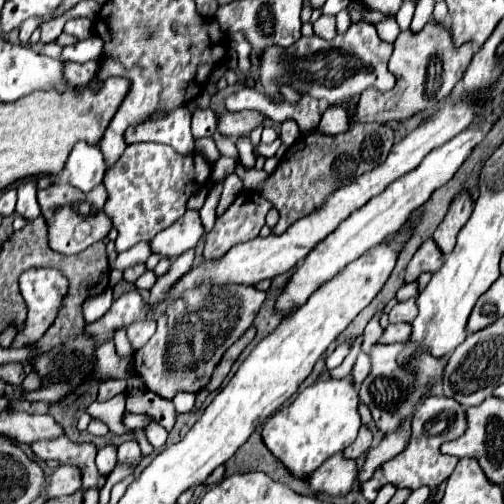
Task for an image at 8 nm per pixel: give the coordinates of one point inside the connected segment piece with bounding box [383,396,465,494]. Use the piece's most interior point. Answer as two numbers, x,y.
436,419

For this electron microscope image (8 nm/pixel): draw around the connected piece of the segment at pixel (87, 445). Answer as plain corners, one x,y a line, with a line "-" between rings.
61,436
49,442
35,442
33,452
41,460
59,460
61,464
79,468
83,474
85,488
93,488
93,486
101,488
105,484
105,478
95,468
97,448
93,442
73,442
67,436

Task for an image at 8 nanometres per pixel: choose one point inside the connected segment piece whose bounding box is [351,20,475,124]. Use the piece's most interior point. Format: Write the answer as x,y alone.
417,58

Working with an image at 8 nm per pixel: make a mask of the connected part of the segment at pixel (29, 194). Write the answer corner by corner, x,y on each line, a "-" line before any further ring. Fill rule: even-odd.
29,180
29,182
23,182
17,186
17,210
15,214
25,218
27,222
35,220
37,216
41,216
41,210
39,210
39,204
37,204
37,188
35,188
35,182

